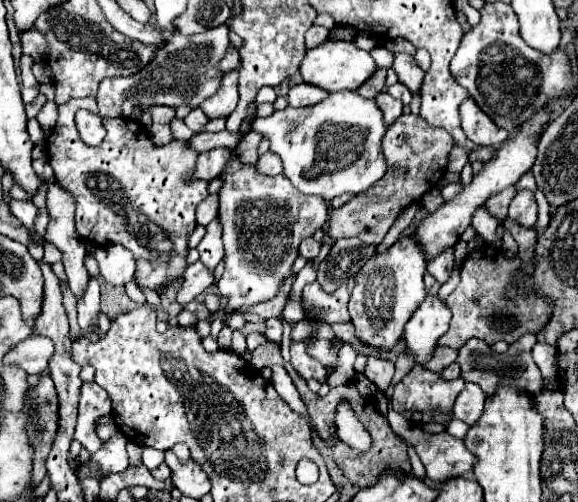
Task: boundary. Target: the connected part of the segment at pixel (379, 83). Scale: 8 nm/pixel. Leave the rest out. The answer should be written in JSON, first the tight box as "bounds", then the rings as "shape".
{"bounds":[359,68,387,98],"shape":[[[385,68],[375,70],[375,74],[371,78],[367,78],[367,82],[363,86],[359,86],[359,94],[363,98],[375,98],[385,88],[385,74],[387,74]]]}

